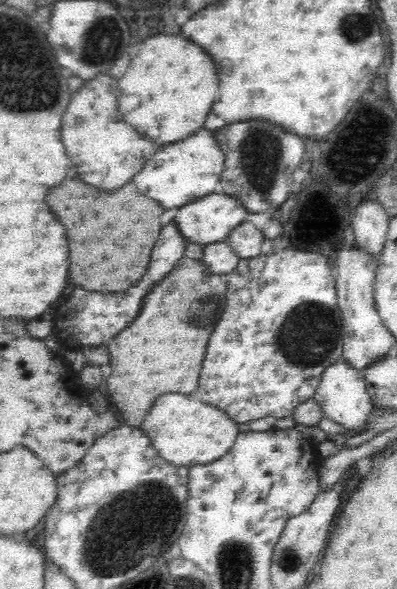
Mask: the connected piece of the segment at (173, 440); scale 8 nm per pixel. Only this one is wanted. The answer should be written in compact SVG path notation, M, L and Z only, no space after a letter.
M163 395L154 401L151 411L147 412L138 427L149 444L155 448L159 458L172 467L191 468L214 463L225 455L240 435L237 424L233 423L222 411L205 405L197 395Z

